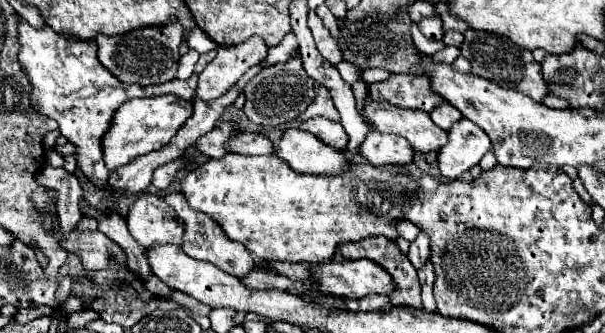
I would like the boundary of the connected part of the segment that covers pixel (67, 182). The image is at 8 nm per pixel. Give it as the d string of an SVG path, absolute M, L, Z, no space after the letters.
M45 165L37 175L37 183L41 187L57 191L57 215L61 221L61 229L69 233L81 219L79 211L79 199L83 197L79 179L75 175L69 175L65 169L55 169Z

